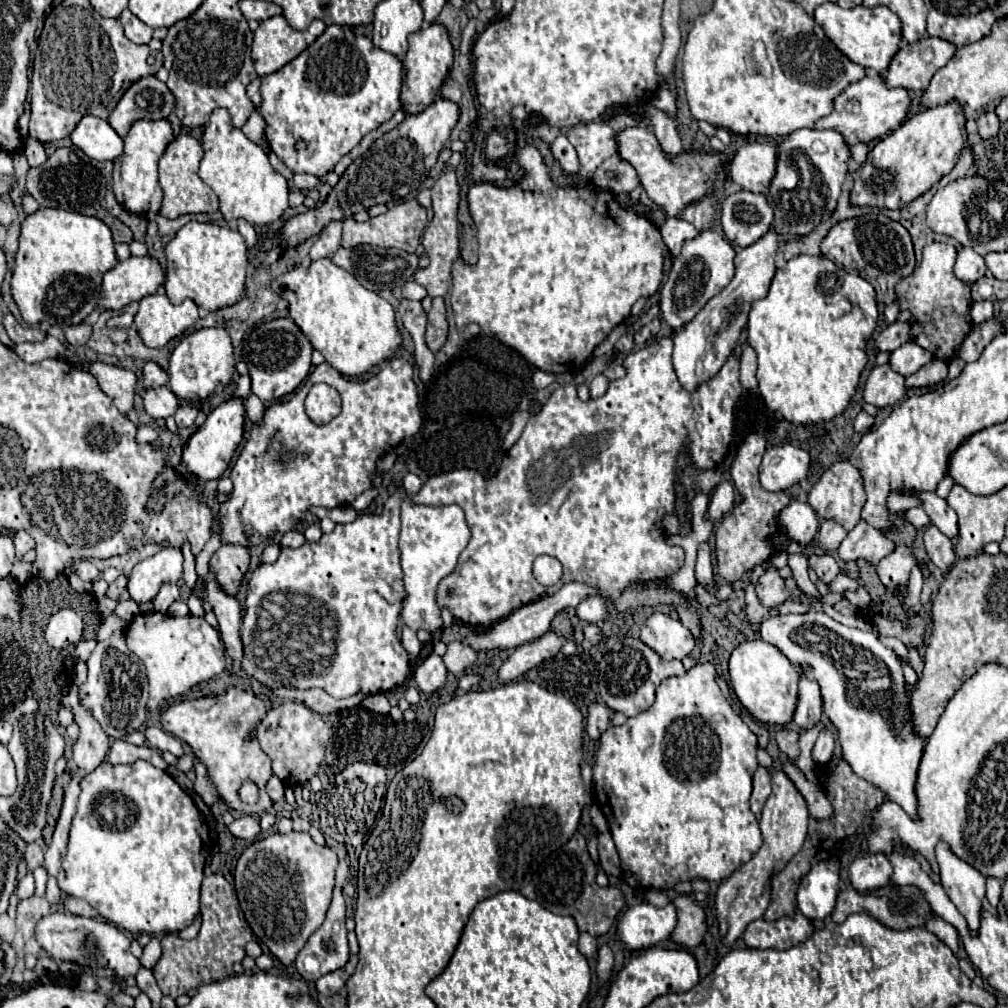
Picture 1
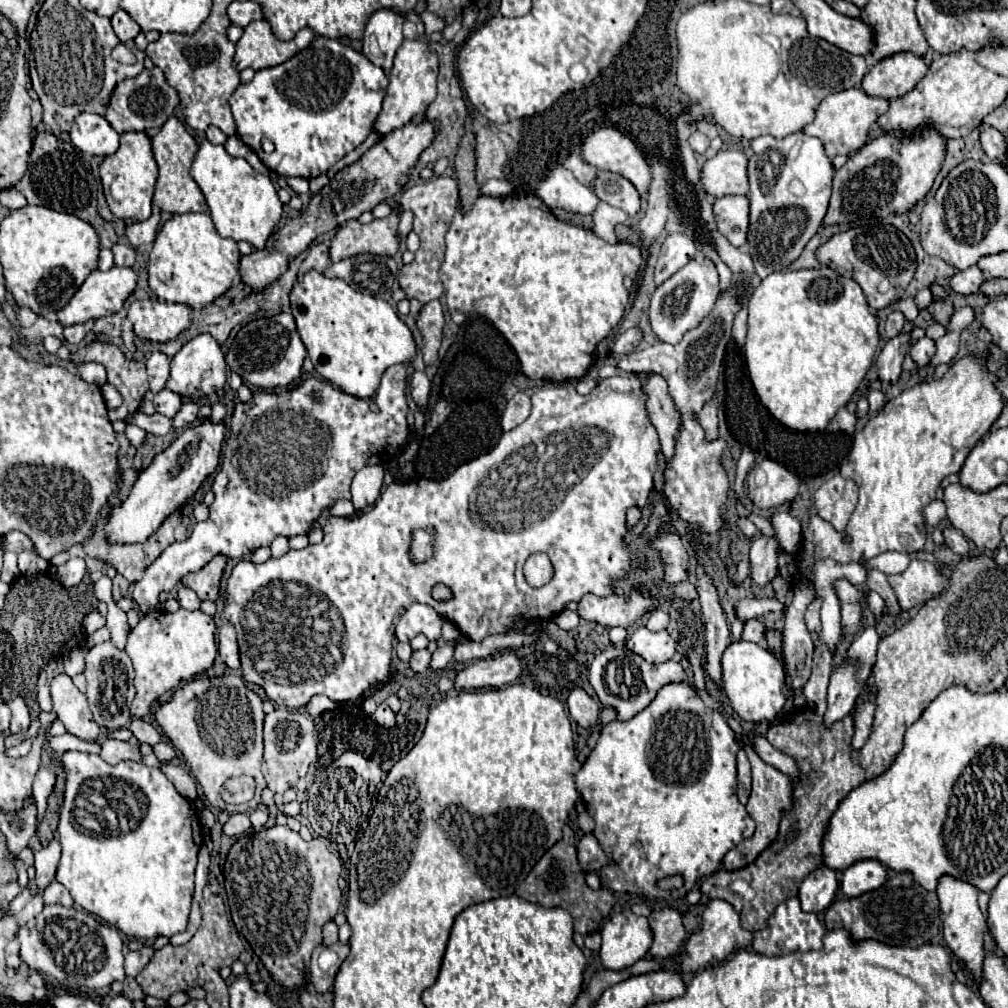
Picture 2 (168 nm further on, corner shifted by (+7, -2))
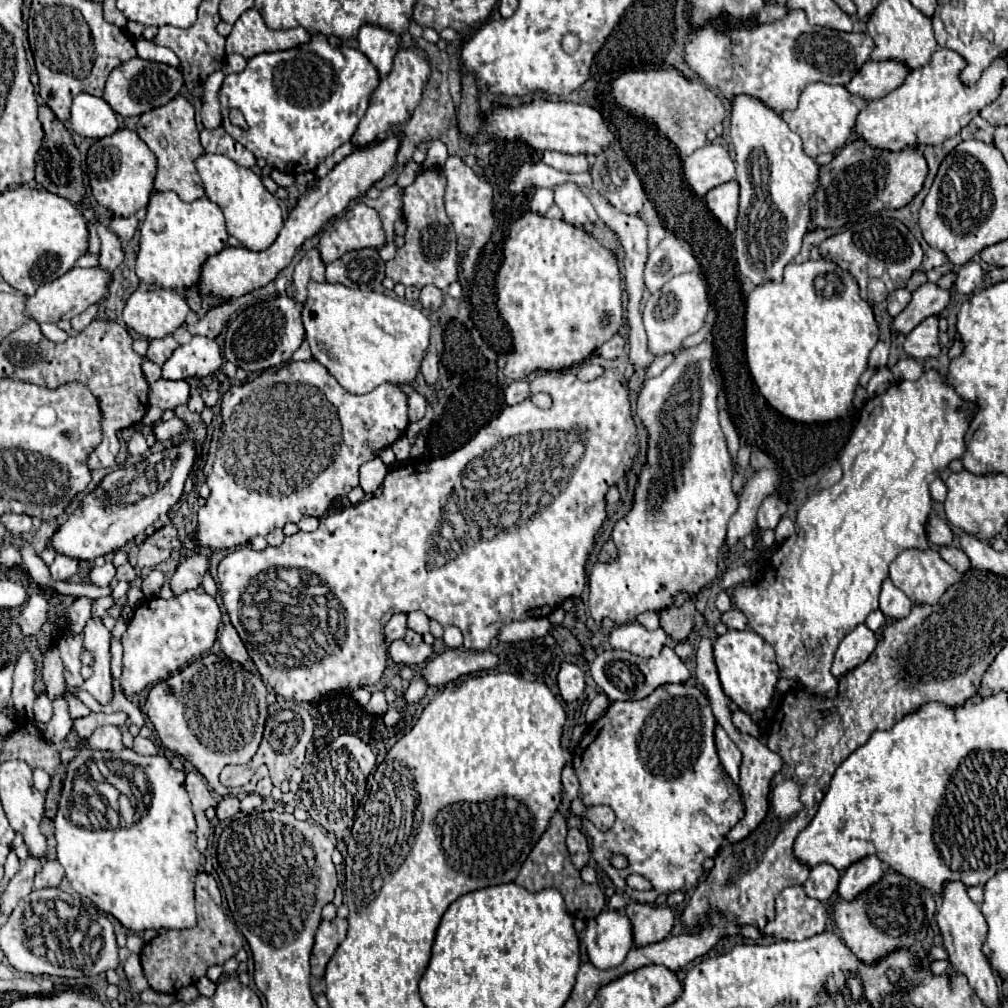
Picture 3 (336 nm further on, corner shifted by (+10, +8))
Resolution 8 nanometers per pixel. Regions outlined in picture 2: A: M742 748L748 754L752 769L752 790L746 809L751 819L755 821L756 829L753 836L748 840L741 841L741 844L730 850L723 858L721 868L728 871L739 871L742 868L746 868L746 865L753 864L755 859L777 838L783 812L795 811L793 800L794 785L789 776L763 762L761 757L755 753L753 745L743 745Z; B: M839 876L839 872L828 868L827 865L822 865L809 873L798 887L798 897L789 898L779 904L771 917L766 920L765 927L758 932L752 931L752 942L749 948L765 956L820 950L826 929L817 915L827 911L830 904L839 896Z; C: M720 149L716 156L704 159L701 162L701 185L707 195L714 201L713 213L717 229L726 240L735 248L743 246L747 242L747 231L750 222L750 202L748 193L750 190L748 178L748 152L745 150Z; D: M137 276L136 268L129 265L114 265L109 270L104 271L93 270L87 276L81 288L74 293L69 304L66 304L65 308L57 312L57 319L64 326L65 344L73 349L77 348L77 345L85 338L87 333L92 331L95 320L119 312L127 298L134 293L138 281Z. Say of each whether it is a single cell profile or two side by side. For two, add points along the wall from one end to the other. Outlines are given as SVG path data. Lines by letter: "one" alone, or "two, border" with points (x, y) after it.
A: one
B: two, border (798, 897), (800, 907), (804, 911), (817, 914)
C: two, border (747, 195), (729, 194), (716, 197), (713, 200)
D: two, border (93, 321), (89, 319), (64, 327)

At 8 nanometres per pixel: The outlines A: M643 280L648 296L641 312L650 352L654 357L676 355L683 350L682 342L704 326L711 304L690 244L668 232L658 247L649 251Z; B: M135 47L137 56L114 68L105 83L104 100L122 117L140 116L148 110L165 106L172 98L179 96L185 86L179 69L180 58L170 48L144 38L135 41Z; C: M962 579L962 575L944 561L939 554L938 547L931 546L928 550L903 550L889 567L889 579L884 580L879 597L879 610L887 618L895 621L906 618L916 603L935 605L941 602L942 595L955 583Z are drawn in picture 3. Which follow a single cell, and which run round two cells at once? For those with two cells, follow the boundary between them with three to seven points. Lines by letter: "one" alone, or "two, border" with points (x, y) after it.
A: two, border (699, 270), (679, 273), (656, 292), (648, 294)
B: two, border (137, 56), (167, 63), (178, 69)
C: two, border (888, 579), (901, 590), (914, 603)

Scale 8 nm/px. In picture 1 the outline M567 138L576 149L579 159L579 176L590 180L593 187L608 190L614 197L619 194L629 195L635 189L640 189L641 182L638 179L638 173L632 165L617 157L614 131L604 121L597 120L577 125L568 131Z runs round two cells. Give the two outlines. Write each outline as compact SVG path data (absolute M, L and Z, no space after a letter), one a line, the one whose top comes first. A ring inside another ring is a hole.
M601 120L571 128L567 138L576 149L579 159L579 176L590 181L604 160L616 153L614 131Z
M617 153L604 160L592 175L591 183L597 189L608 190L614 197L619 194L631 194L635 189L640 189L638 173L628 162L623 162Z

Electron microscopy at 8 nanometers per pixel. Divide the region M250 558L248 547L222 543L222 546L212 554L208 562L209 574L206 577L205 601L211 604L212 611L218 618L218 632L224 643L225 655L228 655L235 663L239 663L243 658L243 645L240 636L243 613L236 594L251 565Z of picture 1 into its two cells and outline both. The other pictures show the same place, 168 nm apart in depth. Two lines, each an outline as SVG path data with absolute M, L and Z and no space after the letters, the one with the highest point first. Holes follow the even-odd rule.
M222 543L209 559L209 573L223 592L234 596L251 565L250 558L248 547Z
M213 573L206 577L205 601L212 606L218 621L218 632L225 647L225 655L239 663L243 658L243 645L240 636L243 613L239 598L229 596L213 581Z

